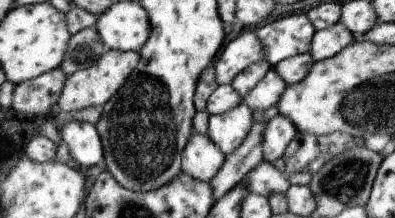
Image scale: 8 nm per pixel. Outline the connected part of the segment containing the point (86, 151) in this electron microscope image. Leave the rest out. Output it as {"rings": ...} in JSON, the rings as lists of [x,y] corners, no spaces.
{"rings":[[[68,122],[60,130],[60,139],[68,146],[75,166],[96,166],[104,159],[100,138],[92,124]]]}

